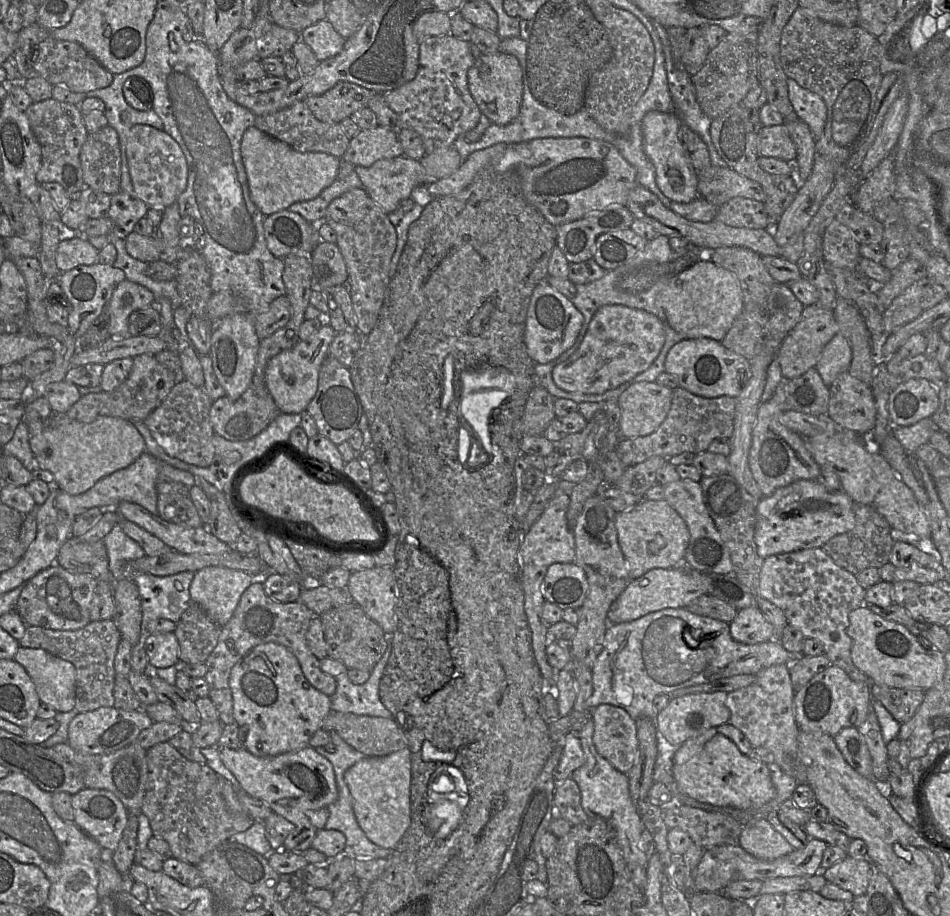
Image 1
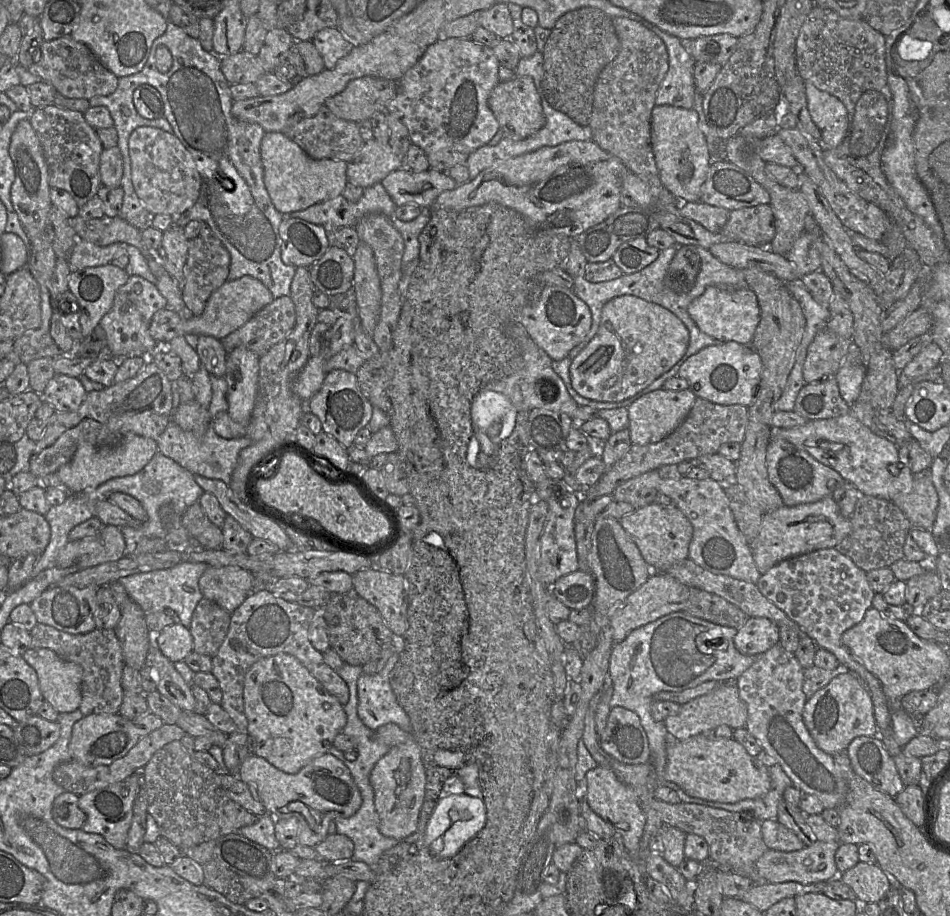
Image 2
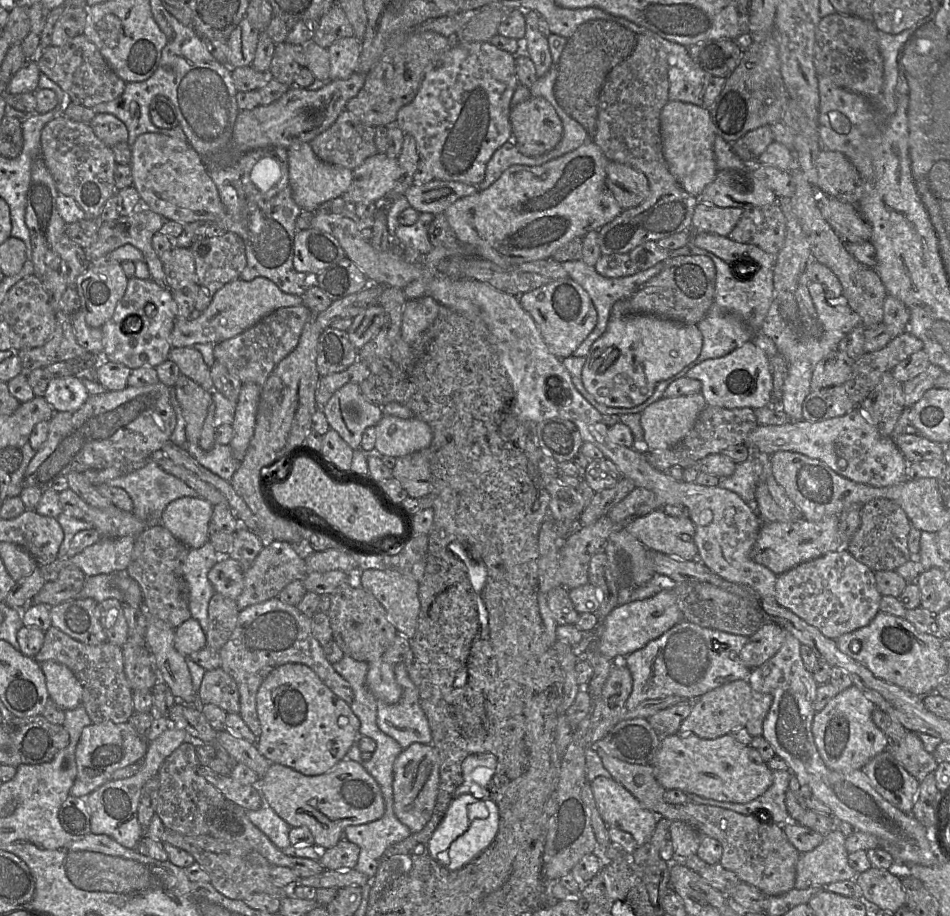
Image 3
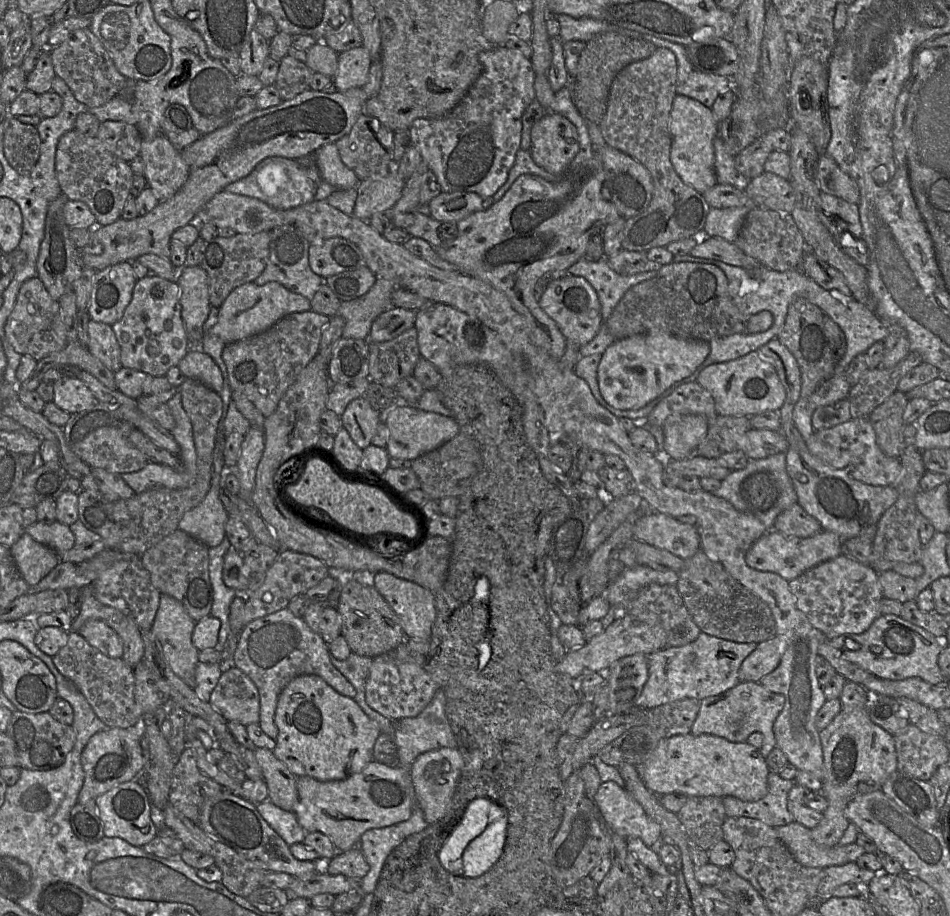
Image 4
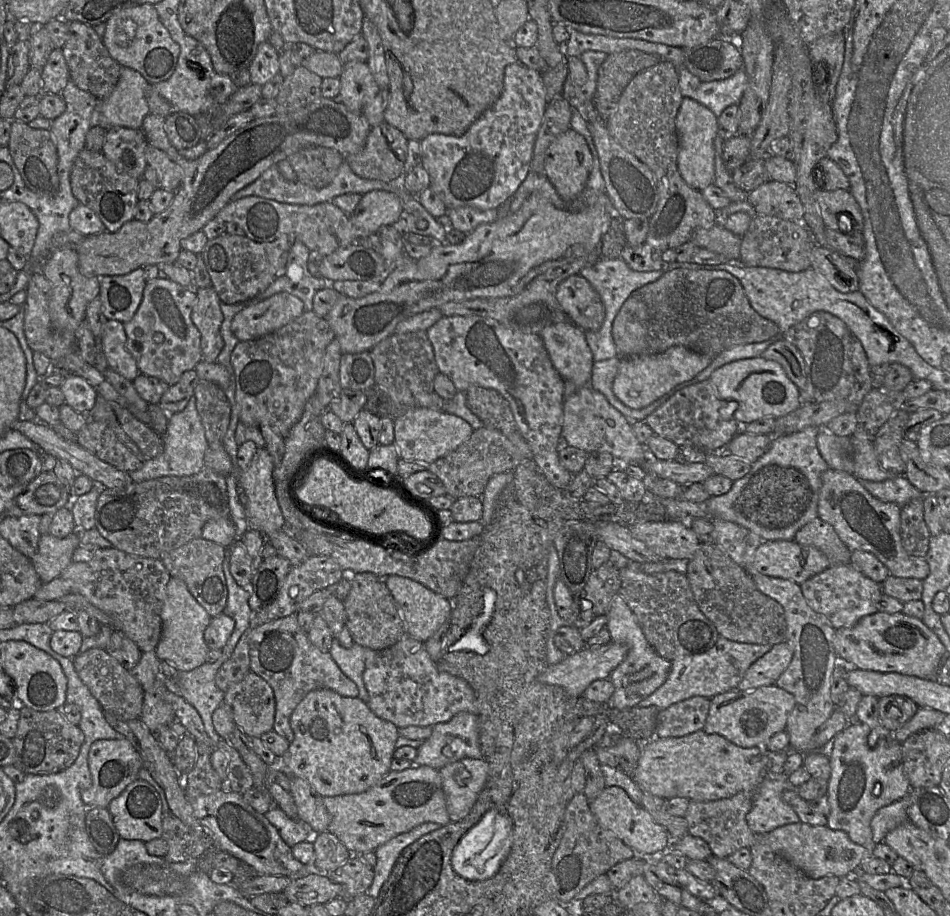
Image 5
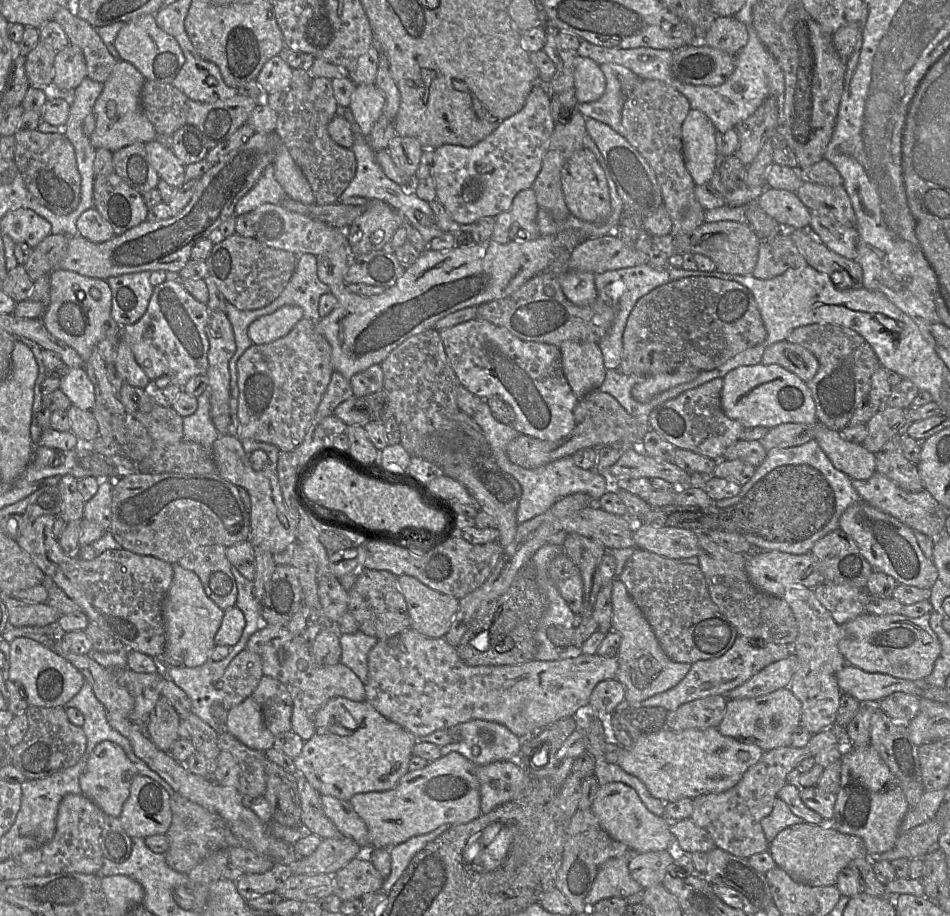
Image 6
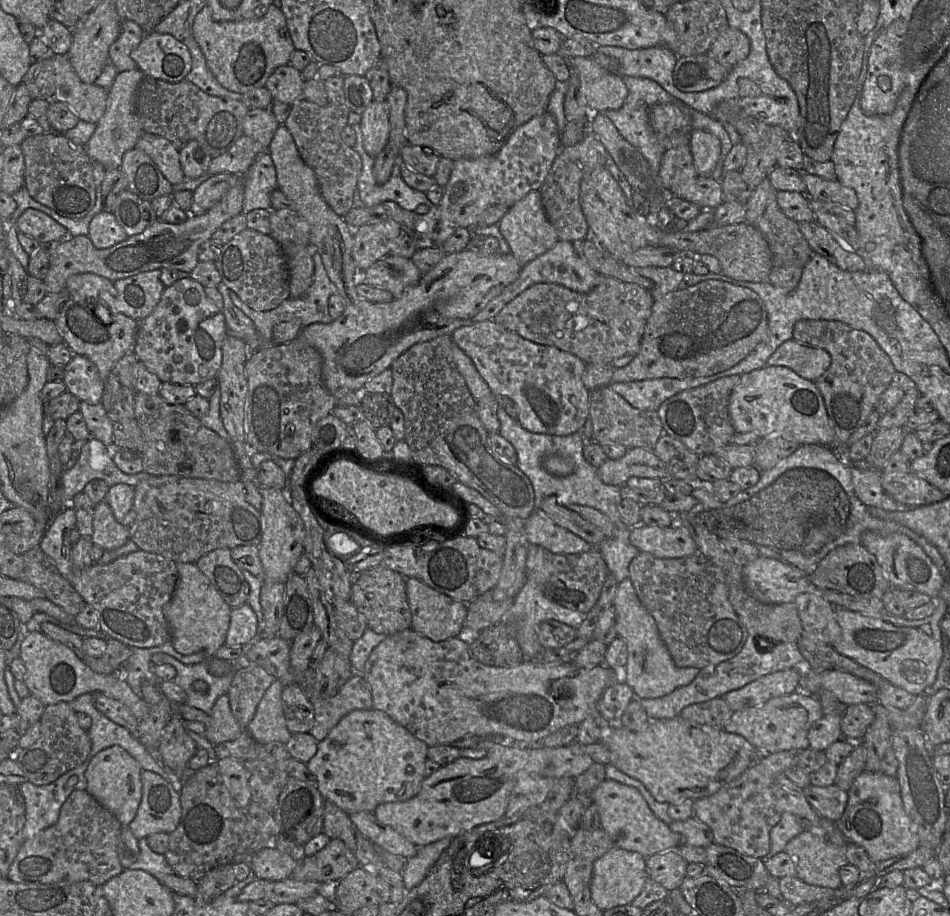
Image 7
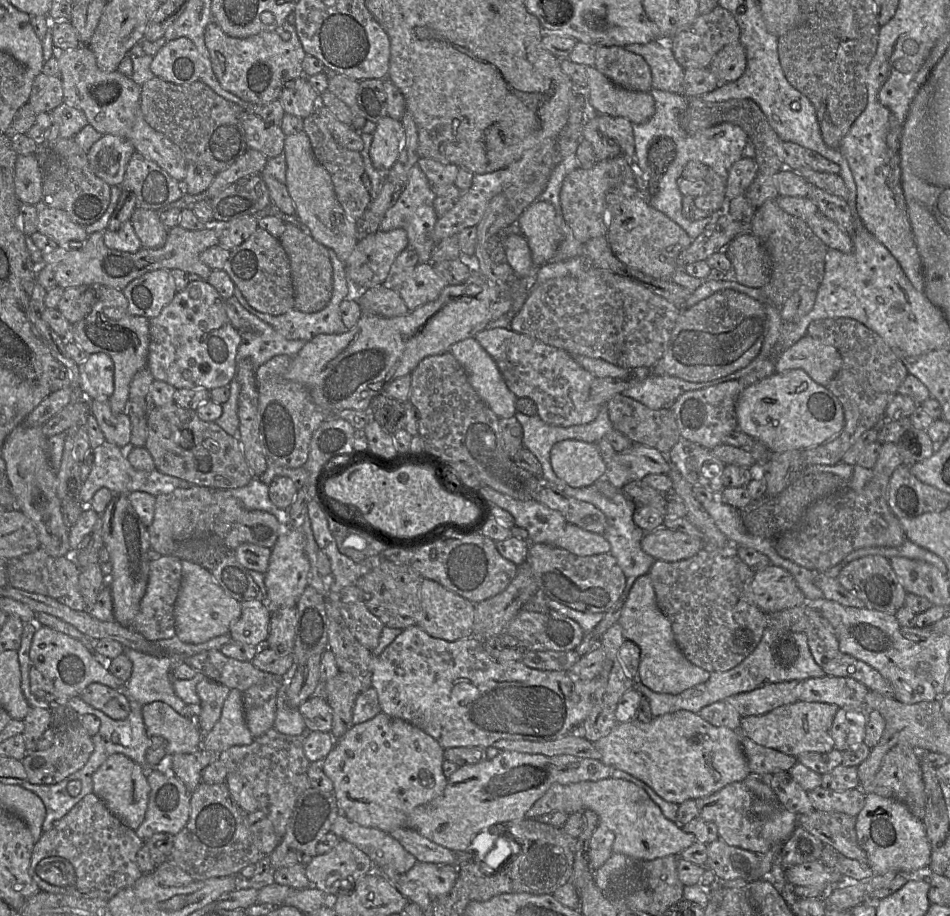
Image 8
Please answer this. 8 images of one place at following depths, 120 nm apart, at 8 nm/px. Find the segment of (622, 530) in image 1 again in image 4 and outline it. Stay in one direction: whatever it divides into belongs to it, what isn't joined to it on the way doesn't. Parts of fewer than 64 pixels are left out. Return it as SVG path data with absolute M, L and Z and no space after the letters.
M659 512L641 515L633 526L633 538L682 559L693 557L701 549L700 536L695 526Z

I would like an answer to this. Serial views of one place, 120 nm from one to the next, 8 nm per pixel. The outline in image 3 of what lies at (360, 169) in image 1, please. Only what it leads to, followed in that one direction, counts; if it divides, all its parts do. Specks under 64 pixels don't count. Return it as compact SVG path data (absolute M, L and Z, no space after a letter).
M433 179L426 184L413 184L406 190L404 196L410 207L419 213L438 215L443 214L458 199L470 196L477 191L474 185Z

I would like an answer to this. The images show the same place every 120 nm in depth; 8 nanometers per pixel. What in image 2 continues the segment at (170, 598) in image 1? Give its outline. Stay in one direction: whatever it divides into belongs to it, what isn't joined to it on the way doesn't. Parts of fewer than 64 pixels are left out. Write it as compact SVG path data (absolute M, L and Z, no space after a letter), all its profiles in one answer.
M185 562L169 569L122 577L117 581L124 587L128 596L142 608L145 616L170 609L178 615L181 625L189 627L196 606L203 599L199 579L208 568L209 565L203 562Z

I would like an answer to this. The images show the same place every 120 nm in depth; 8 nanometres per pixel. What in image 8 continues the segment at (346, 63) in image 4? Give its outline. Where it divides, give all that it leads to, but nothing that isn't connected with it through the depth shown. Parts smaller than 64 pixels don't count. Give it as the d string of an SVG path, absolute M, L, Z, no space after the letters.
M386 116L376 123L370 146L370 158L374 167L385 177L396 163L404 141L400 121Z

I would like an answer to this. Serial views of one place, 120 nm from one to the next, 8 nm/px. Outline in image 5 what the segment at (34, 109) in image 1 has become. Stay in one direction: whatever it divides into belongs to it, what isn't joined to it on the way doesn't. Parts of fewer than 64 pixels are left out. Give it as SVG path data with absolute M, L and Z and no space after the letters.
M87 148L80 151L70 173L73 195L80 204L89 207L99 216L109 232L116 232L126 222L134 220L134 211L139 201L138 181L119 171L102 152L95 152Z

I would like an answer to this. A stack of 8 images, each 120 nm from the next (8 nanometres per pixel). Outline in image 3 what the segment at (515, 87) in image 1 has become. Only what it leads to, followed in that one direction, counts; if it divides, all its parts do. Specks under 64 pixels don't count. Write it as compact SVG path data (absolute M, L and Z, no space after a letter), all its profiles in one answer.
M543 97L530 98L513 105L510 111L512 141L525 156L536 157L553 150L563 135L562 121L553 106Z

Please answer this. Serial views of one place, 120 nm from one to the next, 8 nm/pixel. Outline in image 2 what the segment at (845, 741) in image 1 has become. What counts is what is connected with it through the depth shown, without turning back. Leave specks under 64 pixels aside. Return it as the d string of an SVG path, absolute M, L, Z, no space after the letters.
M880 736L857 737L849 744L846 753L854 771L876 789L895 798L905 788L894 758Z

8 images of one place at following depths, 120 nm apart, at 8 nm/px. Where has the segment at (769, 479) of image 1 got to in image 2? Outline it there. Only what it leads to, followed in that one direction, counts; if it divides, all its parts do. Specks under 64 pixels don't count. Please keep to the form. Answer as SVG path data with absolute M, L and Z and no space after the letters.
M771 434L767 445L766 466L769 480L778 490L786 506L813 503L825 497L832 497L833 491L846 483L846 480L831 467L820 463L808 452L786 440L772 439Z

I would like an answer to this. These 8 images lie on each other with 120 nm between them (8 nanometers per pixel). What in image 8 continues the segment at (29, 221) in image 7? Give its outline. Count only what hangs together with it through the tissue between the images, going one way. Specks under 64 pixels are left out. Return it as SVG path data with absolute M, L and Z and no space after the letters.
M40 205L37 231L52 238L59 246L82 244L89 234L60 209Z

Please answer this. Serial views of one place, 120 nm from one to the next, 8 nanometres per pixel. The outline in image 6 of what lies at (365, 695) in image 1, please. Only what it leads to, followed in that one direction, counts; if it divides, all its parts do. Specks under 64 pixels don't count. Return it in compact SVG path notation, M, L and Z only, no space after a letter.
M472 720L453 728L458 729L460 740L442 746L442 756L458 753L477 767L518 758L522 739L501 724Z

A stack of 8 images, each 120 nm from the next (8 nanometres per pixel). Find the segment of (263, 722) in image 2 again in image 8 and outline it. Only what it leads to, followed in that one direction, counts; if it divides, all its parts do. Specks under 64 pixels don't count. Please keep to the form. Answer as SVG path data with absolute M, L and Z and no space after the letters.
M381 712L368 721L352 726L339 740L335 742L332 750L320 763L320 766L333 783L333 794L339 807L339 813L362 827L376 828L390 834L391 831L397 828L406 828L407 817L416 807L431 802L443 793L447 785L447 777L444 775L442 769L443 762L445 761L444 750L445 749L442 748L433 737L425 733L420 728L398 717L393 717Z

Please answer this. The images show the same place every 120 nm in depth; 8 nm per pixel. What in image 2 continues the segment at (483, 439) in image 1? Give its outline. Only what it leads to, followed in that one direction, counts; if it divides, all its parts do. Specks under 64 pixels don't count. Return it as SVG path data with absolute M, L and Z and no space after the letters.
M484 389L472 401L471 418L475 431L483 431L493 443L511 434L517 415L508 397L497 391Z

